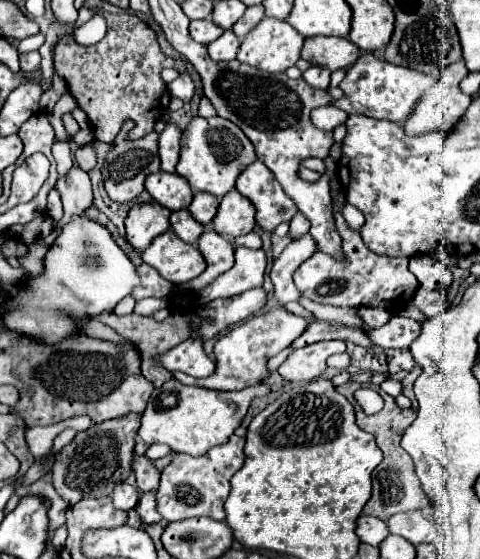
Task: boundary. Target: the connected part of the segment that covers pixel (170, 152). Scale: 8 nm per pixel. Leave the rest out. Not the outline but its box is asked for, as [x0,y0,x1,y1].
[159,125,181,173]

